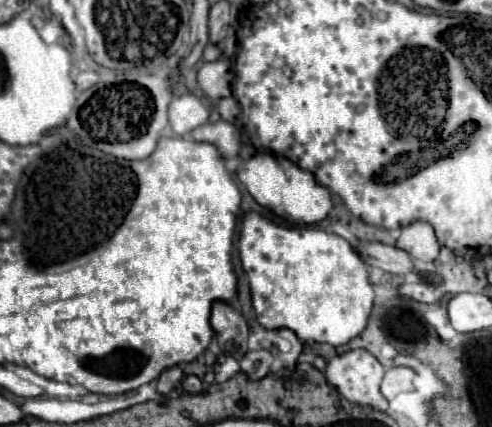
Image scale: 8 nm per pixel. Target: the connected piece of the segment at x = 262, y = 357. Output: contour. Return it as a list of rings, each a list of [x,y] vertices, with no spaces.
[[[254,350],[254,352],[248,352],[240,366],[242,366],[242,372],[246,372],[252,380],[260,380],[264,378],[268,372],[270,372],[270,366],[272,366],[272,354],[268,350]]]

